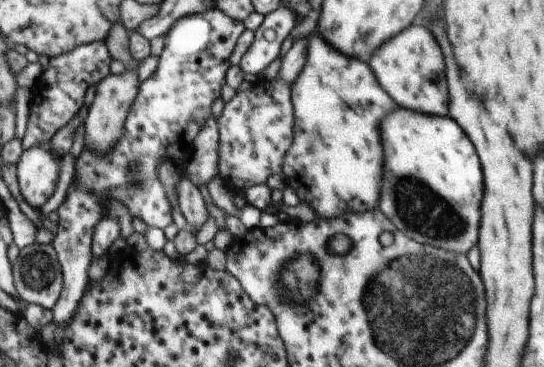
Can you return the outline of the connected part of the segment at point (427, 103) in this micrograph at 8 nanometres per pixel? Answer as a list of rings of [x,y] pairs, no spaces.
[[[411,24],[387,41],[383,43],[375,55],[371,55],[368,64],[379,85],[387,92],[387,95],[409,111],[417,111],[423,115],[437,115],[437,117],[447,117],[449,115],[449,89],[447,89],[447,79],[445,79],[445,65],[443,65],[443,55],[441,47],[435,43],[431,31],[418,25]]]

